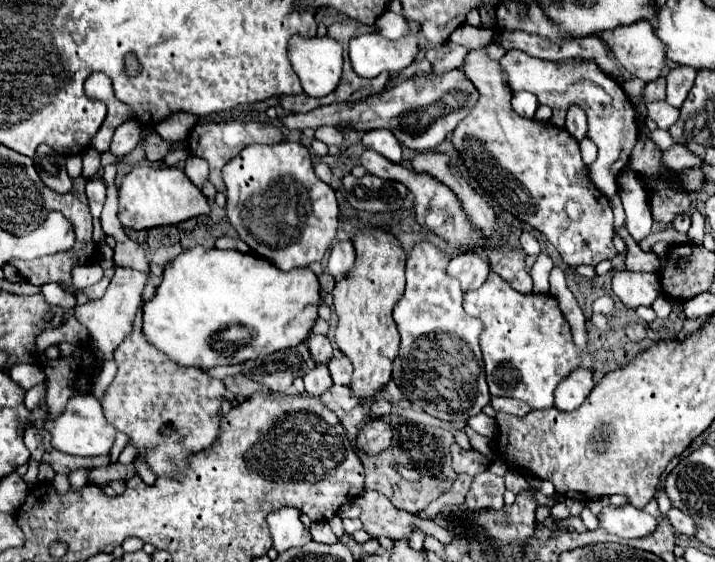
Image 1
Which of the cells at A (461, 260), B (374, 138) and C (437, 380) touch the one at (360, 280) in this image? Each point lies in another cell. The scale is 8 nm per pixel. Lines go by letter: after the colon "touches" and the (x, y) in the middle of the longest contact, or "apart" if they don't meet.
A: apart
B: apart
C: touches (394, 319)

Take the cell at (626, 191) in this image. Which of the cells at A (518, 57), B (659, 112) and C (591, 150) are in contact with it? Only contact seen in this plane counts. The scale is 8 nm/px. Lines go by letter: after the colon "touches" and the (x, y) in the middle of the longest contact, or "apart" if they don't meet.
A: touches (618, 177)
B: apart
C: apart

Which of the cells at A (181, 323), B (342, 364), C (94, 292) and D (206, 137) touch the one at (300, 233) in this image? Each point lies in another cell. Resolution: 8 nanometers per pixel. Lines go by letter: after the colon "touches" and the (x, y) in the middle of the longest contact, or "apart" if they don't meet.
A: touches (275, 264)
B: apart
C: apart
D: touches (238, 153)

